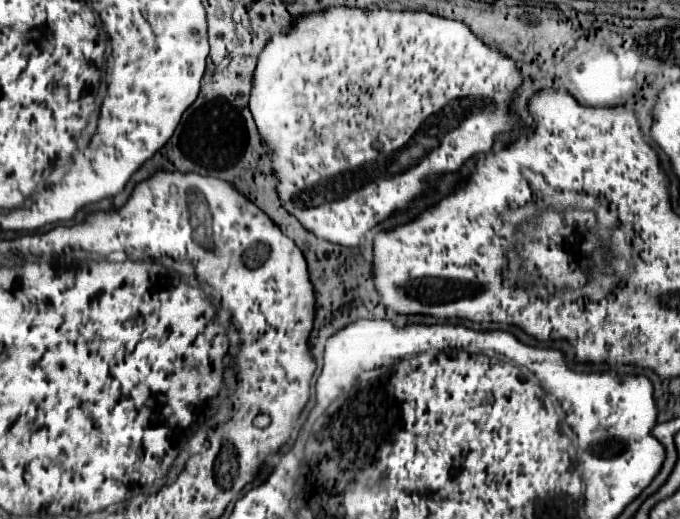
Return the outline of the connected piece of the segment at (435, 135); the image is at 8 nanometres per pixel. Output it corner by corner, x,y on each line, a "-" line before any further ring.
330,6
330,8
318,10
318,12
298,14
294,18
292,26
286,32
274,34
266,42
266,46
268,48
264,48
264,52
258,56
258,64
256,64
256,70
252,76
252,90
250,90
248,108
254,116
258,132
262,132
262,142
270,150
268,156
272,162
272,174
278,178
276,192
284,204
284,210
288,214
292,214
316,238
322,238
330,244
356,248
368,230
382,224
384,220
392,218
396,212
408,210
418,196
434,192
438,188
440,178
446,172
458,172
474,154
490,152
496,136
512,134
520,128
520,116
516,112
512,112
512,98
514,98
516,90
522,86
522,72
516,66
516,60
512,60
506,52
486,44
464,22
448,20
448,18
442,18
442,16
436,16
430,12
422,12
422,10
420,12
412,12
412,10
394,12
394,10
386,10
386,8
364,10
364,8
356,8
356,6

